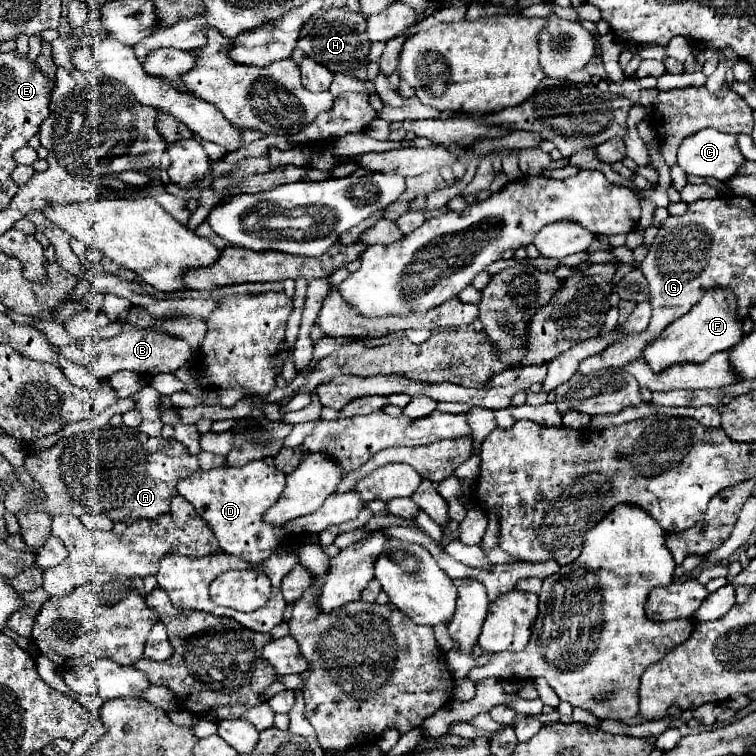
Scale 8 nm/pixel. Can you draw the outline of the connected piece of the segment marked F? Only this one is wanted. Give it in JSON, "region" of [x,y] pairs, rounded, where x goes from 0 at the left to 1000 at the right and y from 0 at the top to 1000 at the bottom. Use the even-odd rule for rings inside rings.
{"region":[[[939,381],[934,392],[899,423],[892,423],[886,434],[881,434],[865,455],[852,463],[854,479],[862,484],[865,492],[873,492],[897,479],[934,479],[944,466],[966,463],[981,447],[984,426],[976,423],[974,415],[974,392],[966,381]]]}

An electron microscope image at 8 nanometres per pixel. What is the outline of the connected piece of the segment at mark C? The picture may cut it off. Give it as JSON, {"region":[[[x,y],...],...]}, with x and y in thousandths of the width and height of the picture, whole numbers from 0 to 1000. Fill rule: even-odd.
{"region":[[[934,169],[915,180],[907,180],[907,185],[902,185],[902,190],[897,196],[897,220],[907,230],[918,230],[918,233],[929,233],[929,235],[942,233],[947,238],[966,238],[984,214],[987,212],[976,198],[971,177],[958,177],[944,169]]]}

